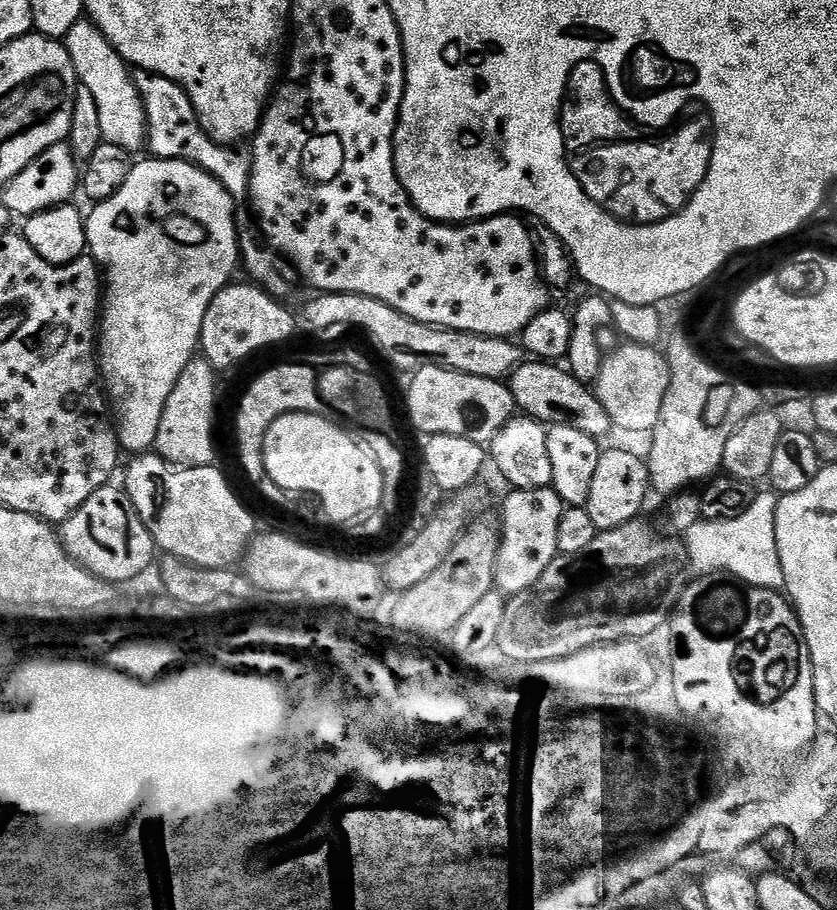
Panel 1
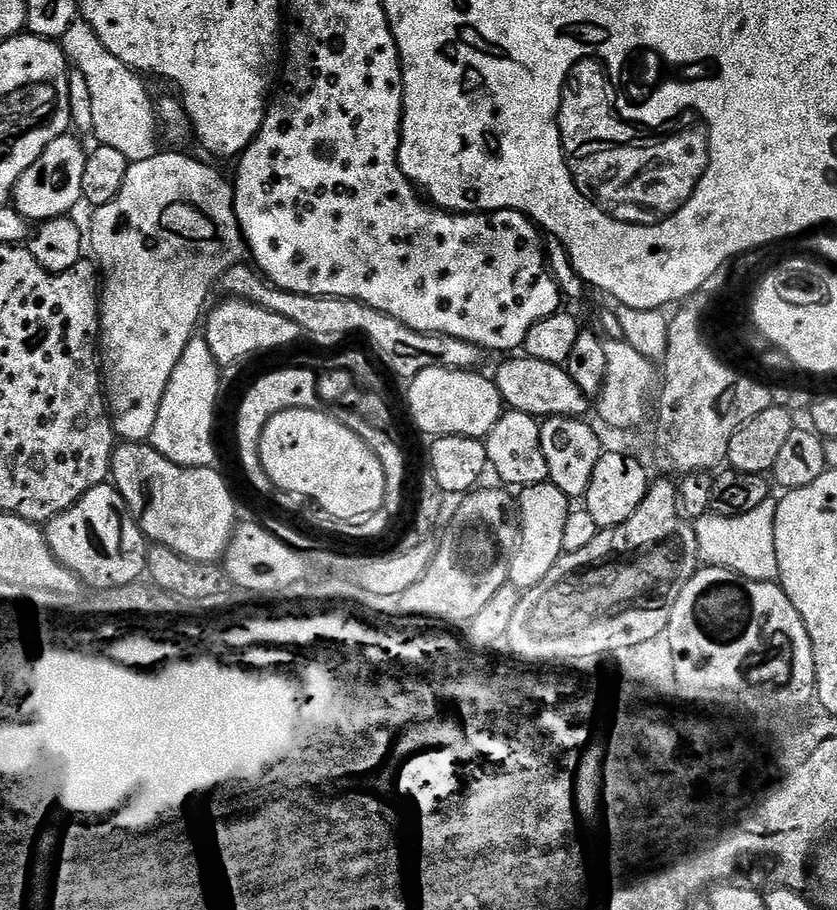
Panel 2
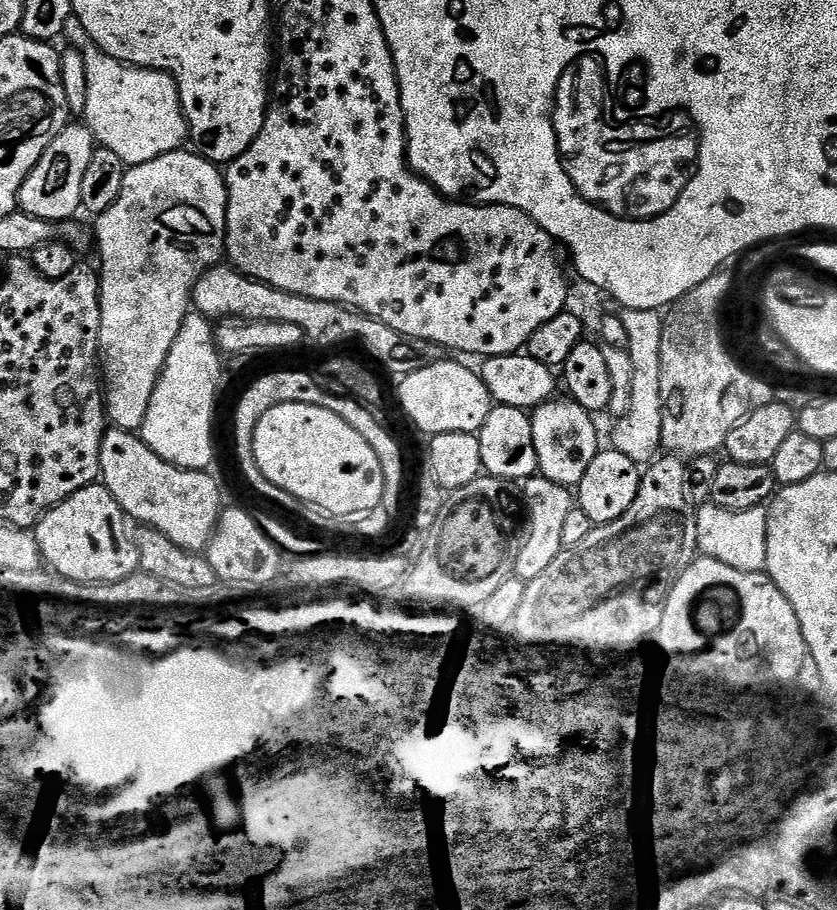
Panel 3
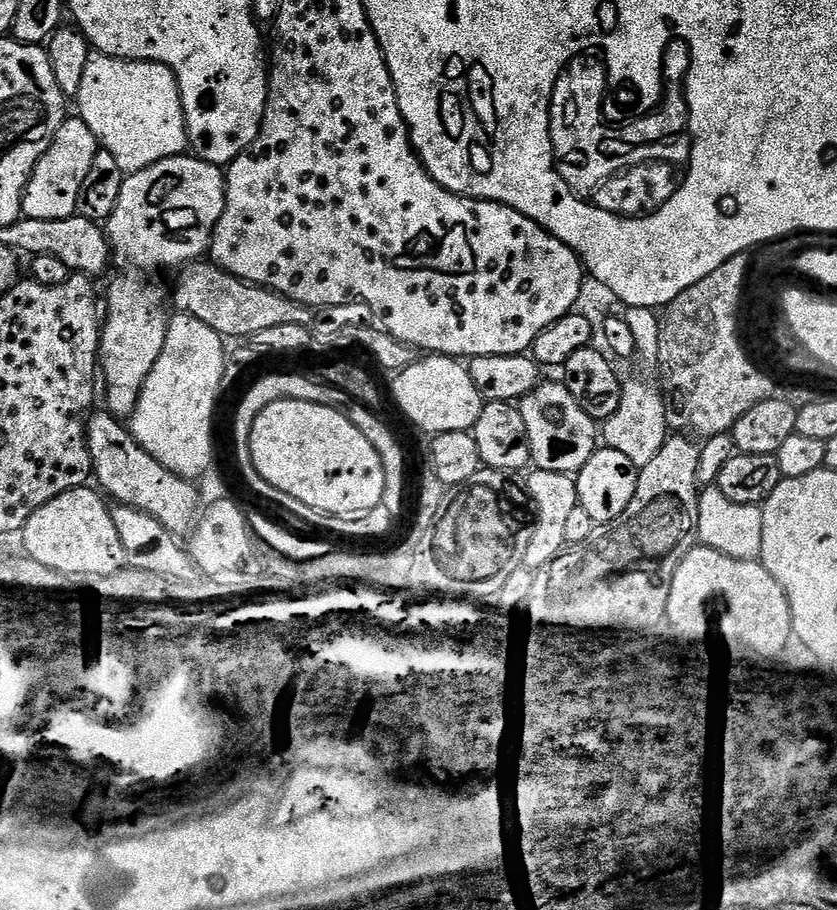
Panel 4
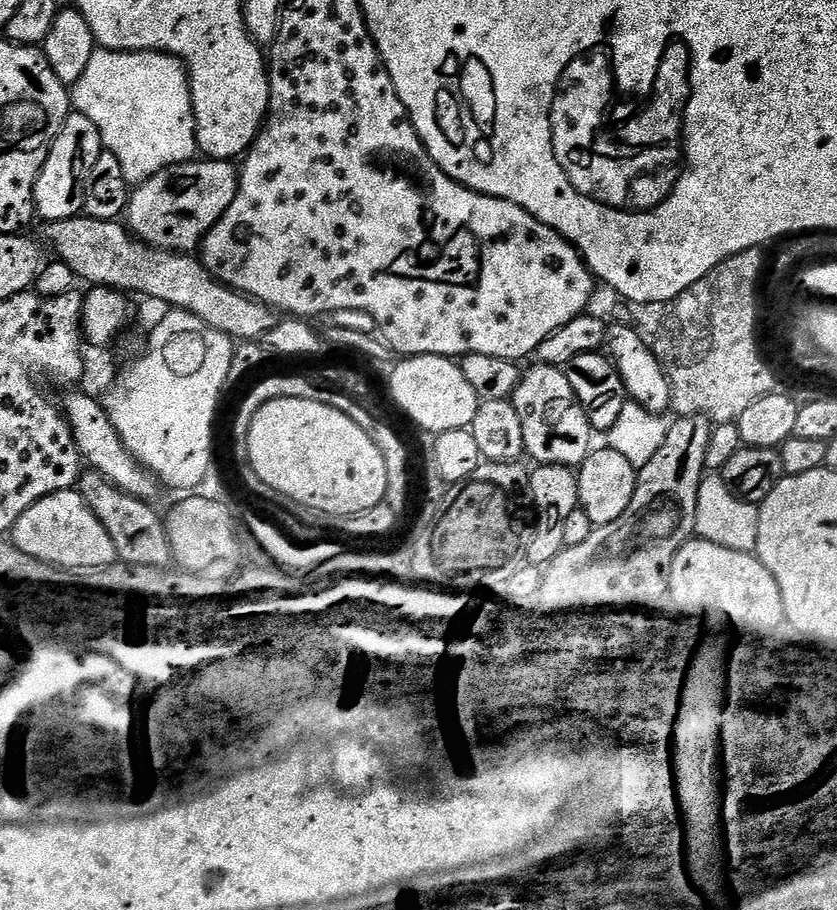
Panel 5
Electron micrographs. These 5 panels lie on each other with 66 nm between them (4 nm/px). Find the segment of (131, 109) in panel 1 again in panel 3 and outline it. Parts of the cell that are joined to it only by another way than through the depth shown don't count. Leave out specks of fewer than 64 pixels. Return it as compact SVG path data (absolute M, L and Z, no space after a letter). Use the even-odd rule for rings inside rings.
M95 46L85 47L83 54L86 62L86 110L82 113L82 120L87 127L94 130L97 145L106 150L114 150L114 154L118 154L118 158L122 158L126 166L145 164L185 147L190 129L184 118L184 108L180 104L180 91L171 76L164 72L155 72L152 68L124 64Z

